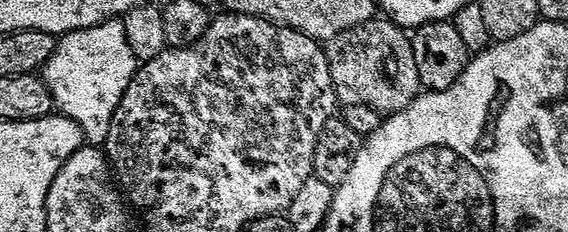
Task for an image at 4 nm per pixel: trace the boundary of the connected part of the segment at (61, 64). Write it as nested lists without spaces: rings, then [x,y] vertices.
[[[115,20],[101,21],[101,26],[88,24],[85,30],[72,30],[65,38],[61,37],[56,43],[56,51],[50,56],[43,67],[42,77],[48,83],[48,89],[57,107],[69,106],[72,110],[84,110],[84,114],[92,122],[104,126],[112,117],[117,117],[120,101],[126,92],[126,88],[132,83],[138,69],[137,51],[132,49],[132,43],[128,38],[128,27],[124,22]]]

